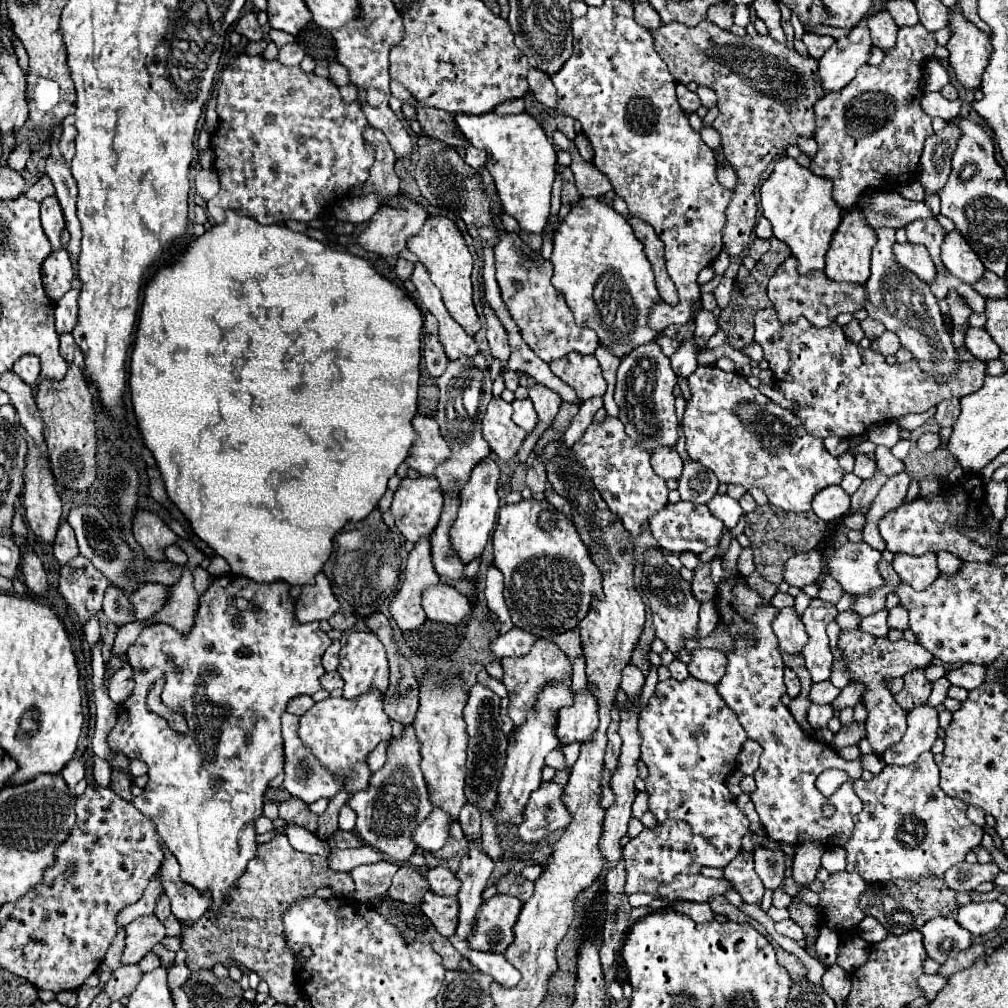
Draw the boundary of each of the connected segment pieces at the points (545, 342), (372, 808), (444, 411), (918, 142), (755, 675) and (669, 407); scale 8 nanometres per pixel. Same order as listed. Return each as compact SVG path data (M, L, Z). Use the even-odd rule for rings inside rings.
M500 232L500 240L494 248L496 258L496 280L502 290L502 300L514 322L520 328L524 342L544 360L552 362L568 352L594 354L598 348L598 338L594 330L580 328L574 322L574 314L566 306L566 300L552 286L552 264L544 260L538 252L528 248L518 234Z
M408 724L402 728L400 738L392 738L388 742L386 764L378 772L370 776L370 788L360 790L350 796L348 806L356 812L354 832L372 848L394 858L398 862L408 862L414 854L416 846L410 840L412 830L432 812L432 804L428 800L426 782L420 770L420 744L414 736L414 726Z
M482 354L476 356L462 356L448 364L446 372L438 378L438 406L436 406L436 422L442 430L442 436L448 440L448 446L452 450L450 458L434 470L434 476L438 478L442 490L460 490L464 488L472 468L490 454L488 442L482 438L482 418L486 414L486 406L492 400L492 380L490 370L486 366L486 360Z
M922 24L912 28L904 26L898 30L896 48L886 52L880 66L864 64L858 68L856 78L838 92L830 92L820 98L814 106L816 110L816 142L818 154L810 162L810 172L832 180L832 198L842 210L850 210L860 200L866 190L896 190L902 182L914 179L918 174L920 154L924 150L924 140L934 134L932 118L926 116L920 108L922 88L920 78L924 72L924 62L928 56L934 56L936 40Z
M734 574L722 576L716 600L722 624L726 624L730 634L736 638L736 650L726 654L726 674L716 688L724 702L736 712L748 738L756 740L764 748L760 768L754 774L756 790L750 794L750 800L756 806L766 836L790 846L800 846L808 840L822 842L824 846L844 846L854 830L852 818L862 812L862 800L852 788L852 780L858 780L864 772L862 760L844 760L830 746L806 736L794 722L790 710L780 702L780 696L786 694L782 680L785 665L770 626L778 610L772 604L764 604L758 592L750 590L742 578ZM828 768L840 768L850 776L850 782L840 786L830 798L822 796L814 784ZM824 804L836 806L836 814L832 818L822 816Z
M656 342L638 346L620 362L614 392L614 400L620 408L618 418L626 426L626 434L632 440L640 442L648 452L652 452L658 446L676 446L678 422L672 394L676 384L678 380L670 368L670 360L660 352L660 346Z

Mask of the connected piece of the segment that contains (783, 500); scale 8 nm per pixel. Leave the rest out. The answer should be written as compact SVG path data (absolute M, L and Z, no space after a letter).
M698 366L698 370L688 378L692 398L684 414L684 434L686 434L686 452L692 460L700 462L712 470L722 484L738 484L746 490L760 488L768 496L768 502L786 510L786 512L808 512L810 502L816 492L826 486L840 484L844 470L838 460L830 456L822 444L822 438L806 432L802 422L770 398L760 394L758 388L752 388L744 376L736 372L722 372L716 366Z

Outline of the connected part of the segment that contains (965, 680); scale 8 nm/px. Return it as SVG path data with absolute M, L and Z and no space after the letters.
M970 664L970 666L960 666L956 670L950 670L946 674L946 678L954 686L962 686L966 690L974 690L974 688L978 688L984 682L984 672L986 672L984 666Z

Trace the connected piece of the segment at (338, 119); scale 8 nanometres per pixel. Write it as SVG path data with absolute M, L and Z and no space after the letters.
M240 54L236 58L230 60L230 66L222 72L222 82L220 82L220 90L218 90L218 130L212 134L212 148L214 148L214 154L216 154L216 162L214 162L214 168L218 172L218 180L220 180L220 192L216 194L214 200L208 202L208 214L216 220L216 222L222 222L224 220L224 212L230 208L234 210L236 214L246 214L248 218L254 218L258 220L260 224L284 224L284 220L298 220L298 222L310 222L314 218L320 216L324 204L328 204L330 200L334 198L342 198L350 188L356 188L356 186L362 186L366 180L368 180L368 170L374 162L374 148L372 146L366 146L366 142L362 140L362 134L364 134L364 128L368 126L368 120L360 108L358 102L352 102L352 104L346 104L342 98L340 98L340 92L338 92L338 86L332 84L330 80L326 78L318 78L314 72L302 72L300 66L282 66L280 62L272 60L272 62L266 62L262 56L246 56L246 54Z

